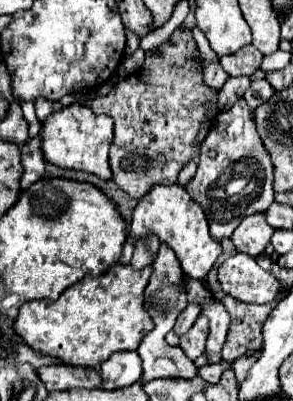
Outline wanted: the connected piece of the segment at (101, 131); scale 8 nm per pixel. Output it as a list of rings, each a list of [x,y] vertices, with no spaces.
[[[75,103],[75,105],[63,107],[61,111],[51,113],[43,121],[39,137],[41,137],[43,157],[49,163],[61,169],[87,171],[91,175],[97,175],[103,181],[111,179],[109,147],[113,141],[113,119],[109,119],[107,115],[95,115],[87,105]]]

